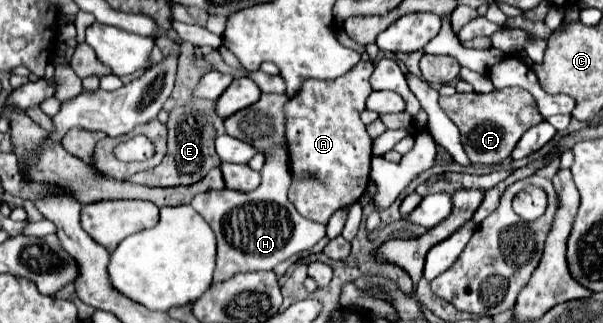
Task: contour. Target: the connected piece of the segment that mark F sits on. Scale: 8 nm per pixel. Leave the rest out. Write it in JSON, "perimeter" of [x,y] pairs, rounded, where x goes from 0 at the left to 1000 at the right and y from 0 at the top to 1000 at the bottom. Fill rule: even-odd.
{"perimeter":[[[864,269],[821,276],[808,294],[801,288],[755,288],[748,300],[728,300],[731,337],[741,362],[761,393],[765,443],[784,511],[824,511],[837,498],[857,449],[857,424],[864,424],[884,387],[894,387],[900,362],[894,362],[894,337],[887,331],[887,307],[877,282]]]}

